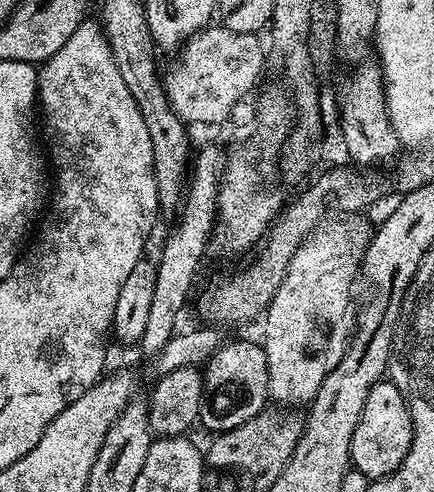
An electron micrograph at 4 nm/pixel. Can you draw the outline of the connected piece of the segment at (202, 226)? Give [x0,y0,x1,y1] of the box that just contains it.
[139,148,225,358]

